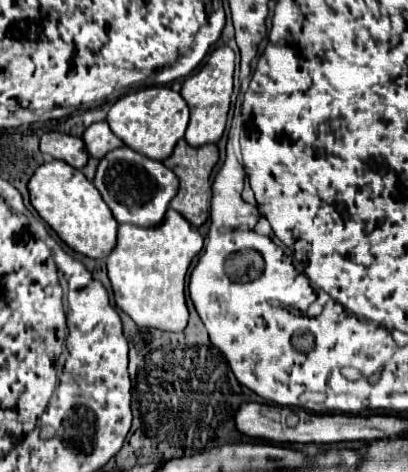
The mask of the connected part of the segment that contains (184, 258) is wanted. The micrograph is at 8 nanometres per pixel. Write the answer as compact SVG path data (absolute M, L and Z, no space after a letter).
M171 208L163 222L153 228L121 224L117 246L107 258L107 274L113 286L115 304L129 314L137 326L181 332L189 320L185 304L185 274L201 248L203 236Z

